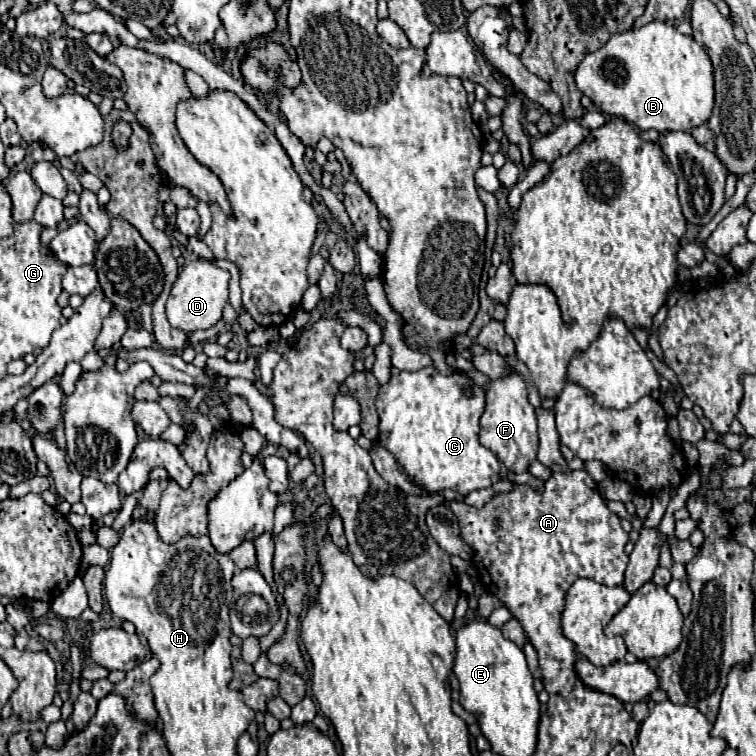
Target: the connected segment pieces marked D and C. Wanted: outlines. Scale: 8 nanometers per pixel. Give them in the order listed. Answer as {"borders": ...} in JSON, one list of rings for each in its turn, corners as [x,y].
{"borders":[[[[201,258],[187,262],[181,268],[181,272],[179,272],[171,292],[169,292],[169,300],[167,300],[169,324],[177,330],[183,330],[183,332],[207,330],[207,328],[215,326],[221,320],[223,306],[229,298],[227,284],[229,284],[229,272],[227,270],[221,270],[221,268],[217,268],[211,262],[201,260]]],[[[427,366],[417,372],[399,372],[391,376],[387,384],[381,386],[377,396],[377,414],[379,414],[379,442],[395,456],[403,474],[427,492],[443,492],[451,488],[461,496],[489,488],[497,482],[501,462],[499,458],[479,442],[479,418],[485,408],[485,392],[477,386],[467,374],[441,374],[437,368]]]]}

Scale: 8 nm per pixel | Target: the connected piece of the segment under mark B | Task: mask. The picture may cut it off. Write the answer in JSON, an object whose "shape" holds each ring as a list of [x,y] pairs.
{"shape":[[[649,22],[641,28],[615,34],[597,52],[587,54],[575,72],[577,88],[593,100],[605,116],[617,116],[639,130],[681,130],[691,132],[709,120],[713,108],[713,66],[705,50],[691,38],[681,34],[673,22]]]}

